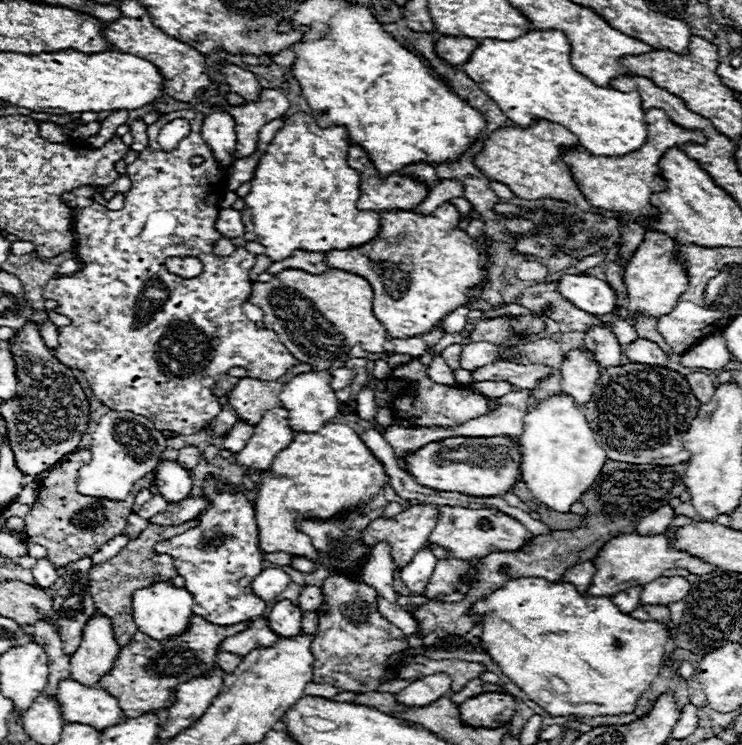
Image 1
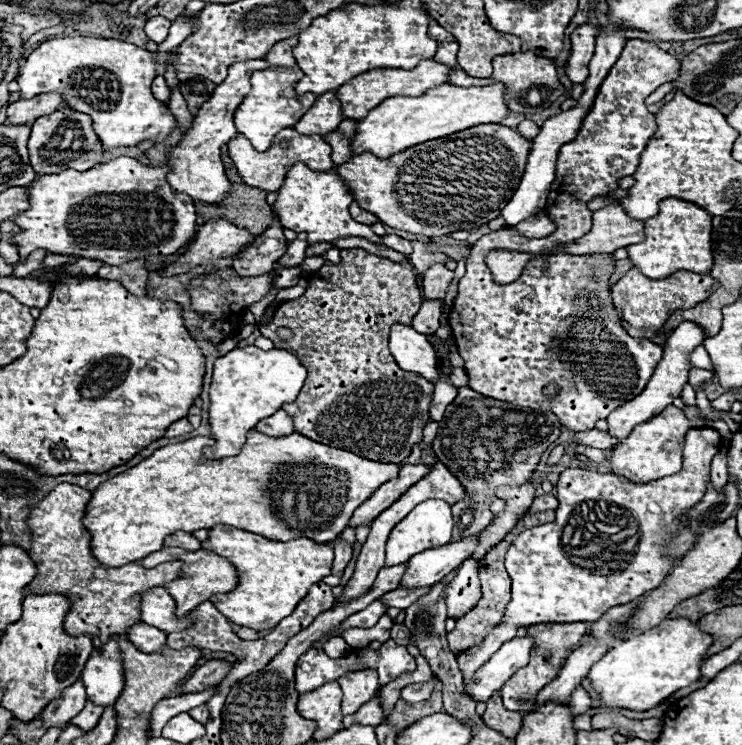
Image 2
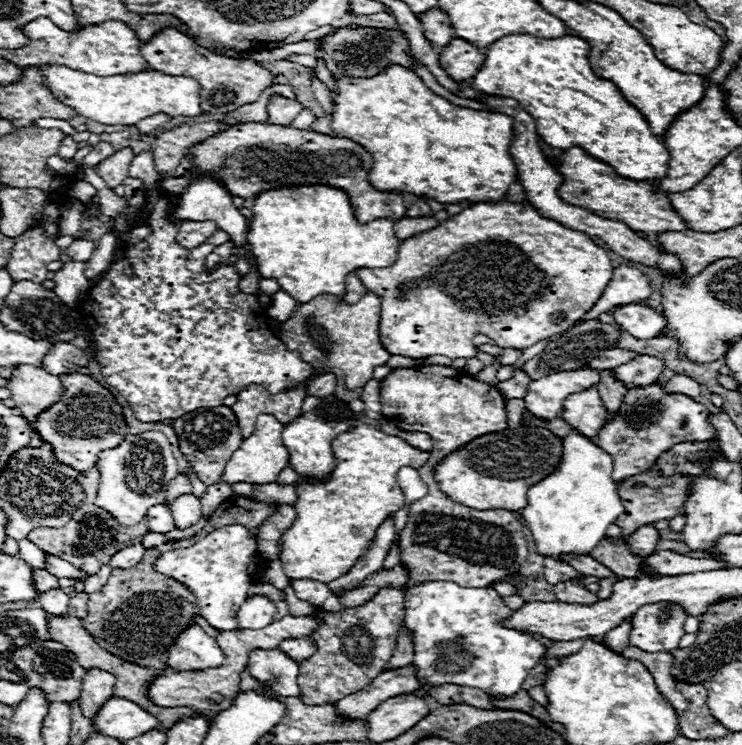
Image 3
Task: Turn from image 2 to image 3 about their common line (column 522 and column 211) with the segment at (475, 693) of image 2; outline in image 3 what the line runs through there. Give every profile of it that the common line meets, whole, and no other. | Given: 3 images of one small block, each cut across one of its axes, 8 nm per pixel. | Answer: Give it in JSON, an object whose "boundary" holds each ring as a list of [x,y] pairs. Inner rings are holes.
{"boundary":[[[190,624],[190,628],[182,630],[168,652],[168,666],[174,672],[216,668],[222,662],[224,654],[218,642],[208,636],[198,624]]]}

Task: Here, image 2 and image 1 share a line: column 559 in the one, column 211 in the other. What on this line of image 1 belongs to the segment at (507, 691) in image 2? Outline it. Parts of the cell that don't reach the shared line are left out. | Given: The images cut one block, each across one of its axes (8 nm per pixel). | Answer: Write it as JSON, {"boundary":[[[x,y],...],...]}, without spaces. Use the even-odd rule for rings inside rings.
{"boundary":[[[194,614],[190,618],[190,628],[174,640],[158,642],[138,632],[138,636],[134,636],[134,640],[116,656],[112,672],[102,676],[100,688],[118,698],[118,704],[124,708],[126,716],[142,716],[160,708],[170,708],[176,702],[176,686],[196,676],[208,676],[216,668],[216,654],[222,640],[244,632],[248,626],[250,622],[220,628]]]}

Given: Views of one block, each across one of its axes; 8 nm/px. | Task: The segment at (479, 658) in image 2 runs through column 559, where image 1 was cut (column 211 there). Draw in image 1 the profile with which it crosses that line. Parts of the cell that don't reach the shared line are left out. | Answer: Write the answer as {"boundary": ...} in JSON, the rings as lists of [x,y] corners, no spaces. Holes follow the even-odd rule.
{"boundary":[[[212,480],[204,482],[204,490],[204,496],[212,502],[212,506],[200,514],[202,524],[184,534],[158,542],[154,552],[168,554],[174,560],[178,574],[186,580],[186,590],[194,596],[194,614],[218,626],[232,626],[238,622],[254,620],[266,610],[266,602],[258,600],[250,588],[254,576],[262,572],[254,506],[240,492],[216,492],[218,486]]]}

